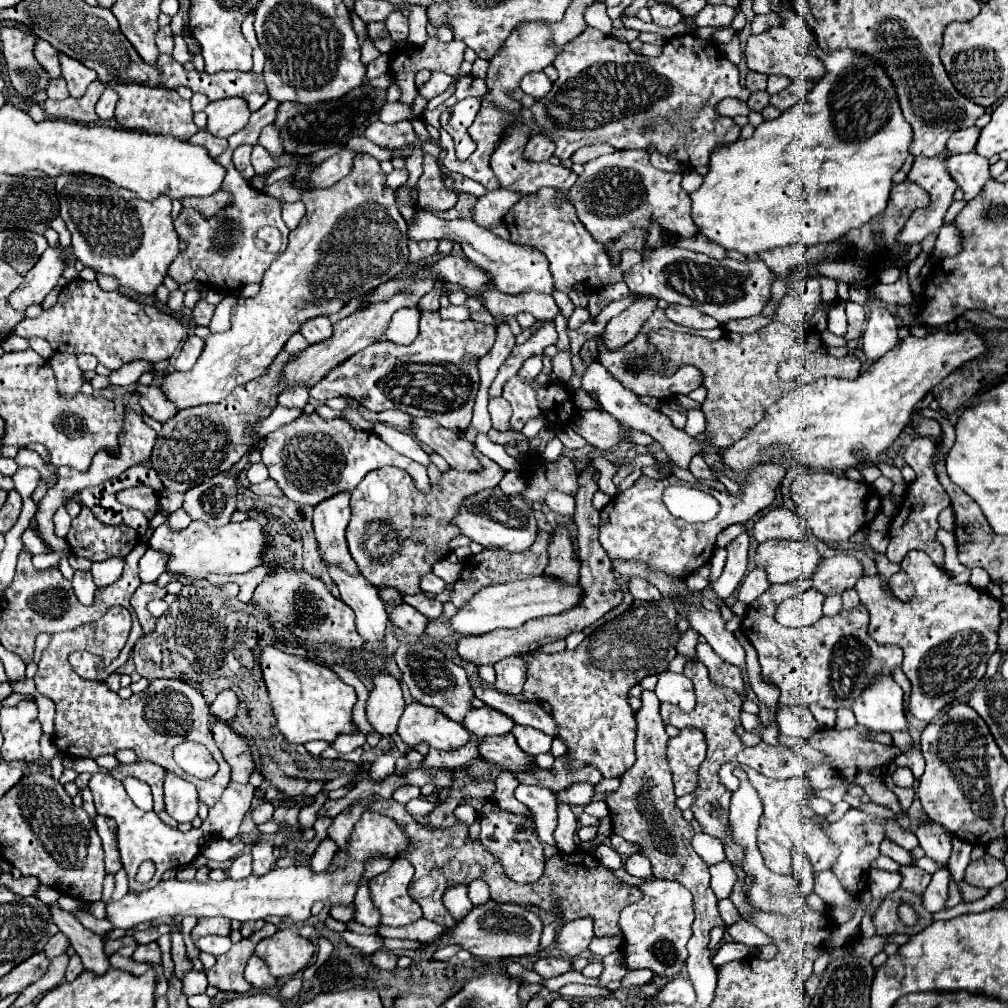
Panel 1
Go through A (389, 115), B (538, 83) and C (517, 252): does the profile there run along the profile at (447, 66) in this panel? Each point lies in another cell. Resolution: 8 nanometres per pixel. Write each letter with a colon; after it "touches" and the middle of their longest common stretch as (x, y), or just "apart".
A: touches (404, 103)
B: apart
C: apart

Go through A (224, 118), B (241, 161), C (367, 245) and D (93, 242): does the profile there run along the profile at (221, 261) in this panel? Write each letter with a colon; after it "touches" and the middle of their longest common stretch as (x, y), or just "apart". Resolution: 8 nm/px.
A: touches (243, 126)
B: touches (235, 166)
C: touches (267, 269)
D: touches (171, 263)

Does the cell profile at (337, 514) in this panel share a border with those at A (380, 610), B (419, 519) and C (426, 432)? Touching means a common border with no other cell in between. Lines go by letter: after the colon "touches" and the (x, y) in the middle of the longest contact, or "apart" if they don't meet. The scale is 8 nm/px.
A: touches (342, 568)
B: touches (345, 536)
C: apart

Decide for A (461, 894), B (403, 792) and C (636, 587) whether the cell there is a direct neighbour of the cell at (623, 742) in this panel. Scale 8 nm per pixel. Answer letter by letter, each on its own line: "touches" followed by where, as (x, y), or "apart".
A: apart
B: apart
C: touches (648, 600)

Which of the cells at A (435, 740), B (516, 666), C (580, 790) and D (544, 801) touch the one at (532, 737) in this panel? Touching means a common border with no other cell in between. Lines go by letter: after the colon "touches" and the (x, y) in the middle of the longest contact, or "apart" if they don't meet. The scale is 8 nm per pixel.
A: apart
B: apart
C: apart
D: apart

